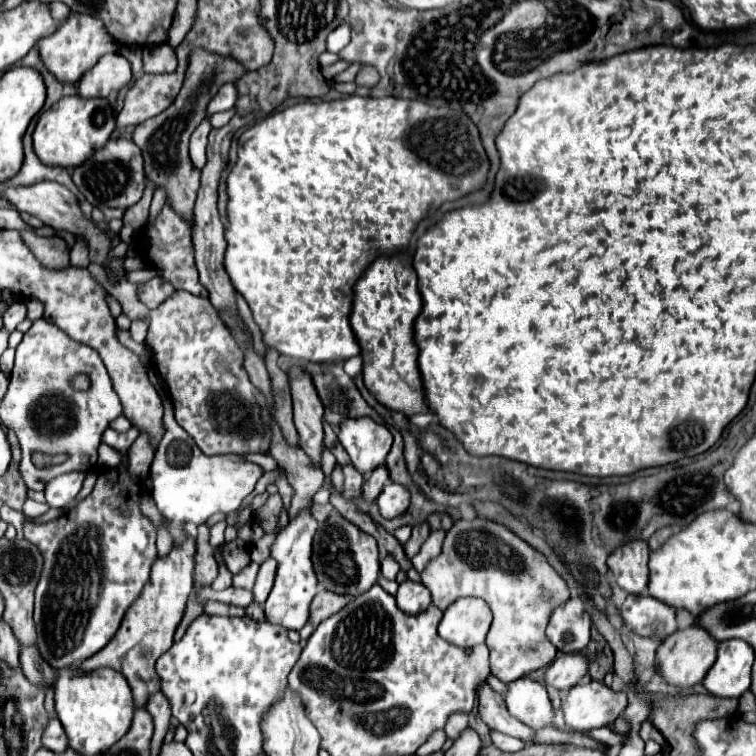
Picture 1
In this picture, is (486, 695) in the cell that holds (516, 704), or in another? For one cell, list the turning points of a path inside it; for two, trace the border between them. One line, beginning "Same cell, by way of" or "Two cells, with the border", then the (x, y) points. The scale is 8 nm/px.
Two cells, with the border (503, 698), (511, 716), (520, 720), (523, 724), (534, 728), (536, 731)

